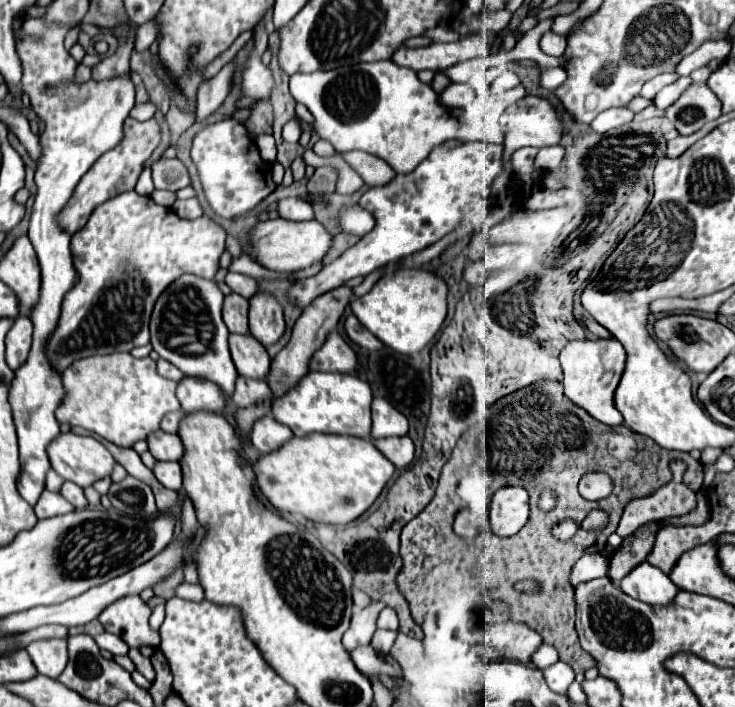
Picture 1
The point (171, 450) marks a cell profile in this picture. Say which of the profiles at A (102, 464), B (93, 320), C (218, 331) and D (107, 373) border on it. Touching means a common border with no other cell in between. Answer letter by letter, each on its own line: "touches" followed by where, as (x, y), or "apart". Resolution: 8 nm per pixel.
A: apart
B: apart
C: apart
D: touches (152, 432)

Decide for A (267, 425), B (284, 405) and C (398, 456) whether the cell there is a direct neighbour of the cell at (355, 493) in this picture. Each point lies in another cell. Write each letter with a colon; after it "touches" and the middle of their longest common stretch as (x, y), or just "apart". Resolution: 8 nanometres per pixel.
A: touches (276, 450)
B: touches (332, 433)
C: touches (384, 455)

